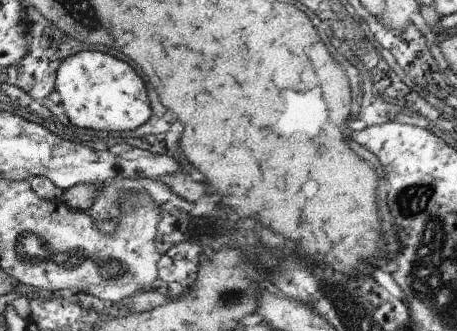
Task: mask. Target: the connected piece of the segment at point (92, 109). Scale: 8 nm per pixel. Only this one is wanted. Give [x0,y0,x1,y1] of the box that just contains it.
[55,51,151,135]

